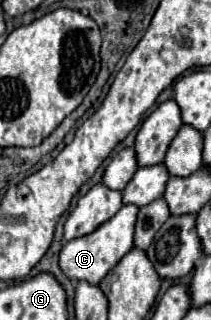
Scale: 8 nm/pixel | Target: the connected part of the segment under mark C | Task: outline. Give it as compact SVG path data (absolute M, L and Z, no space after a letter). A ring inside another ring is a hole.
M123 205L117 215L105 221L93 233L67 241L59 253L61 271L73 281L87 281L91 285L99 285L99 281L121 261L121 257L133 249L133 227L137 211L139 211L137 205Z

